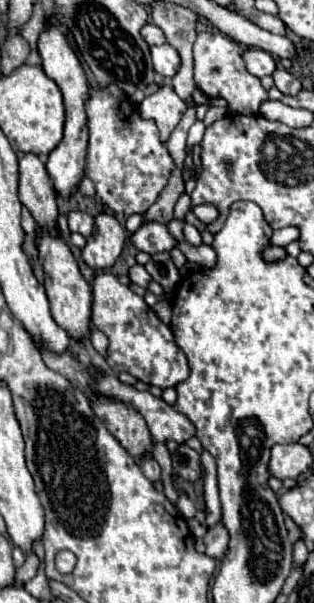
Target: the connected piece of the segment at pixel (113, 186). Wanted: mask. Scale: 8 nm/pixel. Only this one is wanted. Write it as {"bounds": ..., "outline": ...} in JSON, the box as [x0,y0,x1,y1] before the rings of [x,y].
{"bounds":[87,88,173,214],"outline":[[[97,88],[87,100],[89,150],[87,176],[95,182],[97,196],[117,214],[145,214],[145,208],[157,200],[165,186],[165,176],[173,170],[173,160],[159,140],[157,126],[141,120],[139,108],[119,88]]]}

